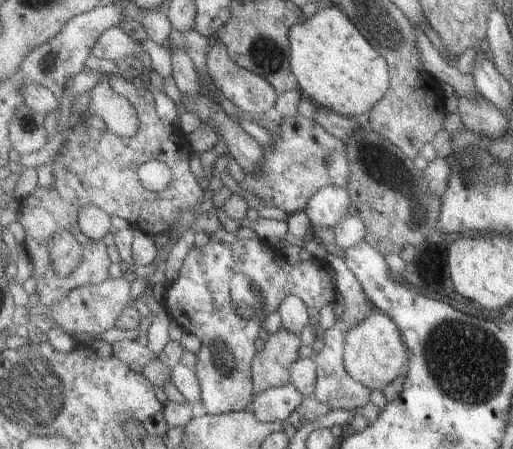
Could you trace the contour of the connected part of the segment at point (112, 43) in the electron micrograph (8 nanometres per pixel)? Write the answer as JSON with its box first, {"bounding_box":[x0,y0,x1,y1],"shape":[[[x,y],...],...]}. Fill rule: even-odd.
{"bounding_box":[92,26,139,64],"shape":[[[113,26],[100,35],[100,39],[93,46],[92,54],[109,61],[125,60],[132,64],[131,55],[139,51],[139,42],[132,41],[121,27]]]}

